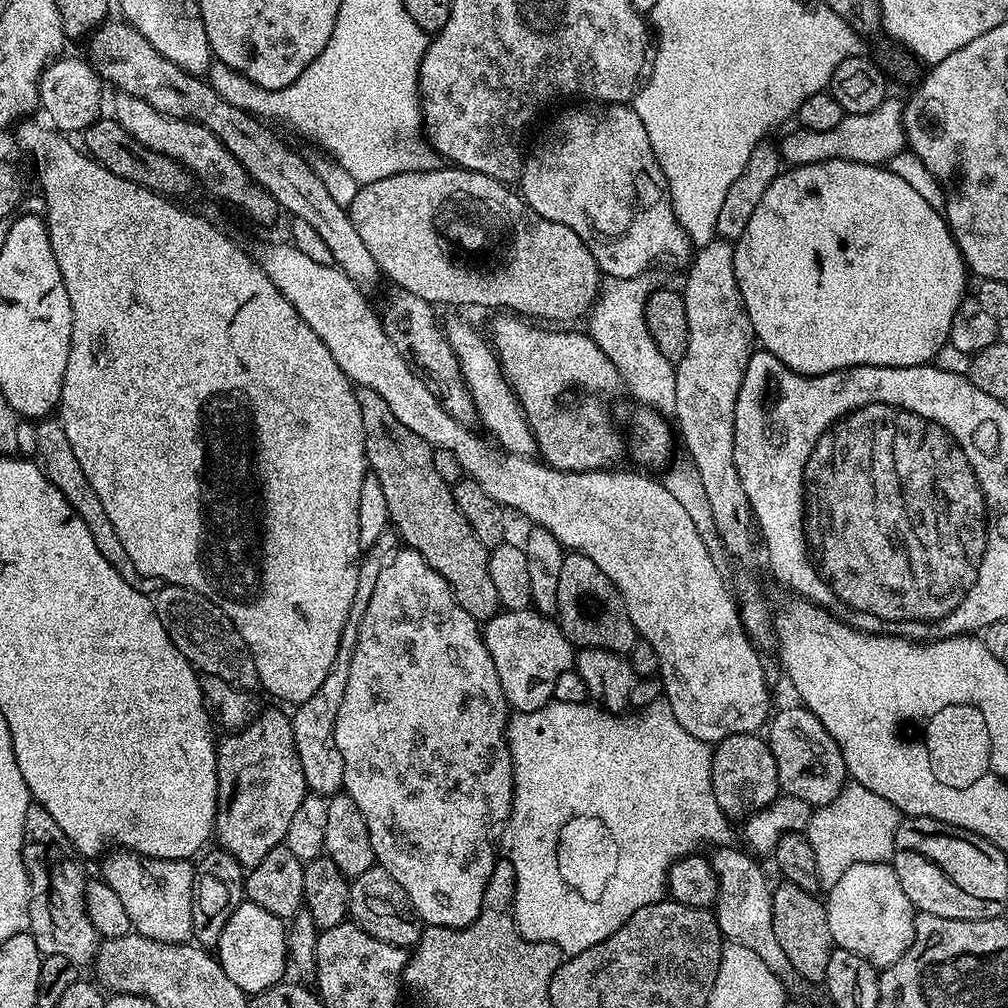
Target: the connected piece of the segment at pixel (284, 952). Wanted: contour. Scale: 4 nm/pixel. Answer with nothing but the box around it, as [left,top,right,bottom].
[214,903,290,994]

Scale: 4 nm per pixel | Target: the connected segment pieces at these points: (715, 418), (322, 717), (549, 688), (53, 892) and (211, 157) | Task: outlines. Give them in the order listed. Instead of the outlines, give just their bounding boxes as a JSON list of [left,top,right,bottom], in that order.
[[674,238,754,561],[291,530,401,798],[482,607,577,712],[24,802,102,966],[114,92,282,224]]

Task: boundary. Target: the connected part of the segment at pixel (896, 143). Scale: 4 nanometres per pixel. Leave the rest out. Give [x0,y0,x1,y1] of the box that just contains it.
[779,98,906,166]

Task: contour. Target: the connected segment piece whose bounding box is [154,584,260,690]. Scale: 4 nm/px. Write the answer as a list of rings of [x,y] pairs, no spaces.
[[[164,584],[160,591],[155,593],[154,603],[158,610],[158,618],[162,618],[162,626],[170,634],[174,646],[182,650],[185,658],[192,663],[193,668],[199,670],[205,676],[222,678],[222,682],[230,682],[241,690],[252,690],[259,685],[258,666],[254,666],[254,658],[238,630],[226,618],[226,614],[210,598],[198,594],[193,588],[183,588],[177,584]]]

